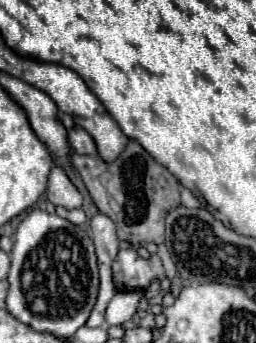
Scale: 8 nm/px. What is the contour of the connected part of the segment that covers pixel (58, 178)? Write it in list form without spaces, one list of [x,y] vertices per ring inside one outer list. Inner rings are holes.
[[[54,166],[52,172],[50,172],[46,194],[48,194],[48,200],[54,206],[64,206],[68,210],[80,208],[82,202],[84,202],[84,198],[78,192],[78,188],[70,182],[70,178],[66,176],[66,172],[62,168],[58,168],[58,166]]]

